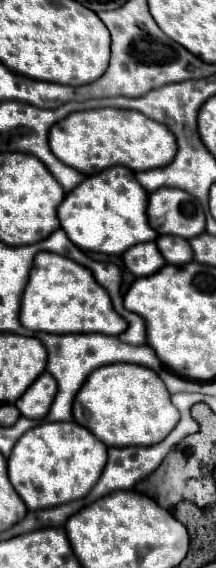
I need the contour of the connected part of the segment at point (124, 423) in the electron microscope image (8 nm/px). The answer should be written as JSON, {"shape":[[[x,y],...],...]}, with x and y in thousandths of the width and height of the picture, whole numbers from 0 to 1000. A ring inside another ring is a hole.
{"shape":[[[481,643],[417,657],[407,671],[380,678],[338,711],[338,732],[361,748],[389,748],[481,776],[491,787],[593,787],[593,783],[722,783],[778,769],[778,762],[815,752],[833,731],[824,720],[787,706],[778,685],[759,685],[750,667],[704,657],[704,650],[667,650],[639,643]]]}

